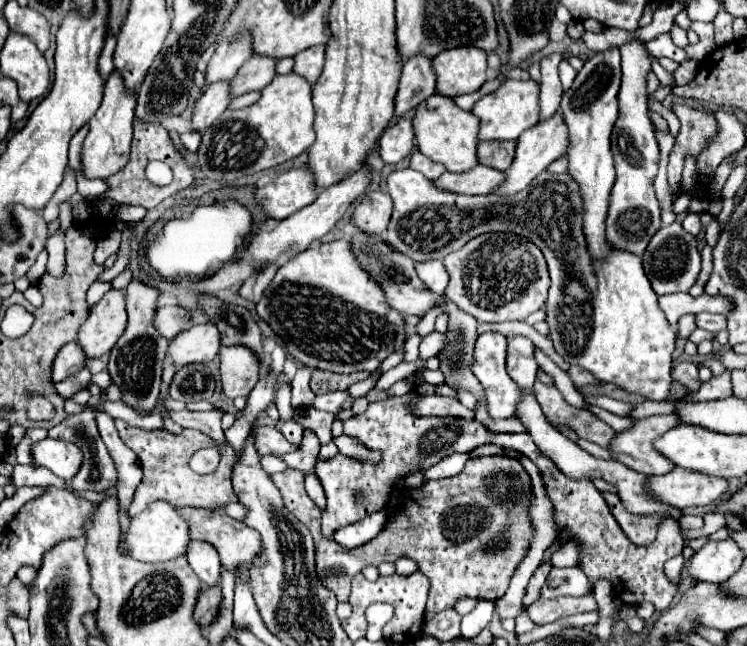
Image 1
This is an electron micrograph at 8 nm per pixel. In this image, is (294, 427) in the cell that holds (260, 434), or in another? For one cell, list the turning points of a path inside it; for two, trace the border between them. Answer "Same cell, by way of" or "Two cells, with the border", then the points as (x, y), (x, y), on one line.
Two cells, with the border (275, 426), (284, 435), (286, 440), (298, 446)

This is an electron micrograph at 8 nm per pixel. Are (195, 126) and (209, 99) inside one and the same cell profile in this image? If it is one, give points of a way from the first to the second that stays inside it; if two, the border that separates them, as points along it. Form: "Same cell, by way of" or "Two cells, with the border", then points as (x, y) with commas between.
Same cell, by way of (202, 113)

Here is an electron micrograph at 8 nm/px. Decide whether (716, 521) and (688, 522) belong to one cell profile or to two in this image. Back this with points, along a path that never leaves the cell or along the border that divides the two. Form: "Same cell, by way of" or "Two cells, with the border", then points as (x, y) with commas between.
Two cells, with the border (681, 531), (692, 531), (693, 529), (700, 529), (704, 525), (703, 516)

